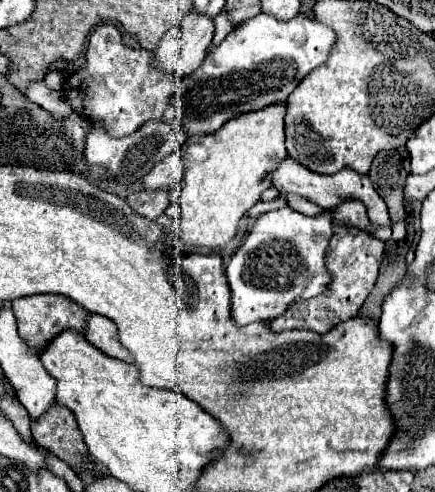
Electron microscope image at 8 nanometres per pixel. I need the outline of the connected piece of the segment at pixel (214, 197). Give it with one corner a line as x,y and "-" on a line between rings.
272,104
270,108
248,112
246,116
238,116
228,120
218,132
210,136
192,136
182,148
184,174
182,192
177,205
180,208
180,242
186,246
208,246
208,248
224,248
238,232
238,222
246,212
260,200
260,194
272,184
272,168
276,168
278,160
286,156
284,148
284,104

